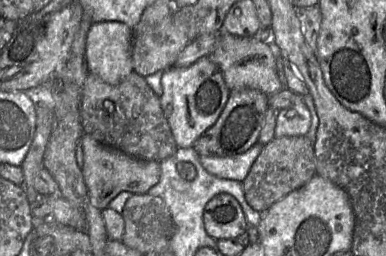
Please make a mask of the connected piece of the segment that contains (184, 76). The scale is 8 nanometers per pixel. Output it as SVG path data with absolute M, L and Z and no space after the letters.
M202 56L186 67L171 66L165 69L161 85L161 107L175 143L180 148L192 147L194 142L217 121L230 93L221 70L208 56Z

